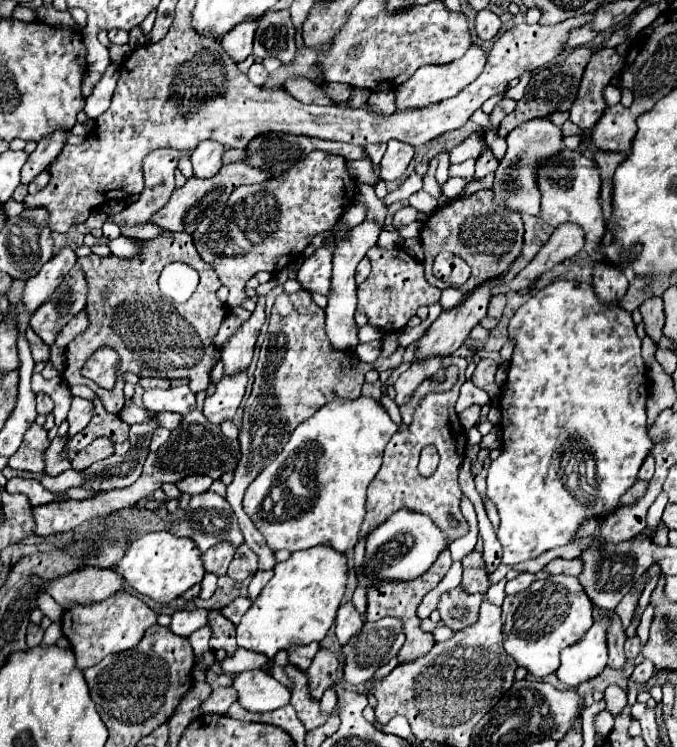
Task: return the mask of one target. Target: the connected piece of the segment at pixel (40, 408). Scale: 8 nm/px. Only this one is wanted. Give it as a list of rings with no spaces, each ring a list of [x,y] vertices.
[[[38,393],[38,395],[36,395],[36,411],[38,411],[40,415],[48,415],[48,413],[52,413],[52,409],[54,409],[52,399],[50,399],[48,395]]]

